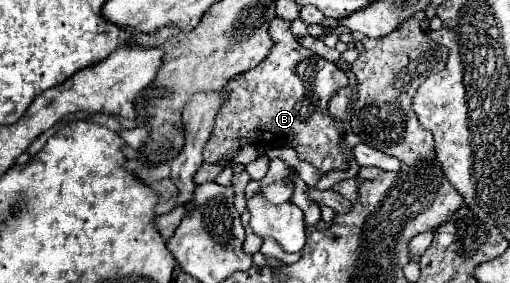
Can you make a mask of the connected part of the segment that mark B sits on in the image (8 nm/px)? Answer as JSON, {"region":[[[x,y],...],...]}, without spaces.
{"region":[[[275,17],[269,33],[275,45],[255,69],[243,73],[243,77],[231,85],[231,91],[217,111],[211,139],[203,149],[203,159],[215,163],[229,151],[239,149],[237,139],[249,137],[265,147],[295,147],[299,159],[313,163],[323,175],[331,169],[347,169],[349,163],[337,147],[339,131],[327,113],[331,93],[347,85],[347,75],[335,63],[305,49],[291,33],[291,21]]]}

